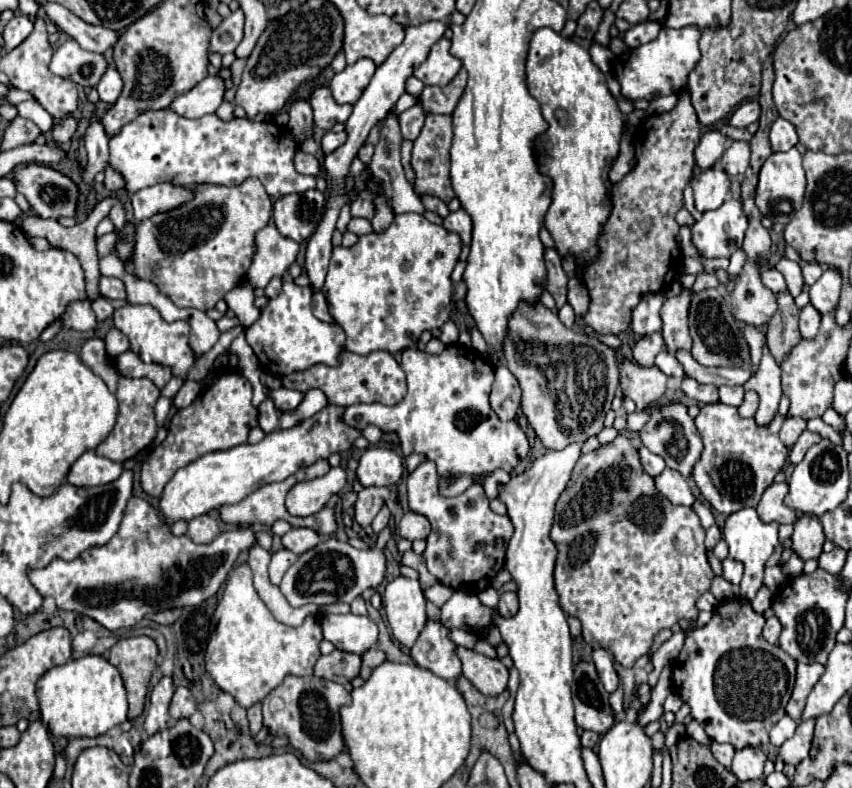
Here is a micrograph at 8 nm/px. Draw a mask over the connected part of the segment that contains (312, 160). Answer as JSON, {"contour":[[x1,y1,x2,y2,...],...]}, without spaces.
{"contour":[[298,151,298,153,296,153,294,165,296,165,296,171,302,173,302,175,318,177,318,175,322,173,322,163,320,163,314,155,308,155,308,153,304,153,304,151]]}

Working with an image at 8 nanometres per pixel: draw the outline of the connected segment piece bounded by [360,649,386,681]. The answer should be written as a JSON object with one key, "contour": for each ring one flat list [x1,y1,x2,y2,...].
{"contour":[[368,649,368,651,362,655,362,671,360,671,360,677,366,681,366,679,370,677,370,673,372,673,378,665,382,665,384,661,386,661,384,651,380,651,380,649]]}

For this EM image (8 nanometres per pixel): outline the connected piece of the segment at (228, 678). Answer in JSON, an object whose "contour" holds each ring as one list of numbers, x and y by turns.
{"contour":[[246,563,236,565,228,577,224,595,216,607,216,617,218,627,206,649,206,671,214,683,230,693,242,707,248,709,262,701,286,675,312,675,314,663,320,657,320,619,308,615,298,627,280,623,264,601,260,601,260,595,252,585,252,571]]}

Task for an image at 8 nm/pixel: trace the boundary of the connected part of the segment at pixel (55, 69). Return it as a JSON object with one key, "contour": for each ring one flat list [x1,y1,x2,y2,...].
{"contour":[[64,41,50,61,50,71,82,87,96,87,106,71,104,55,82,49,76,41]]}

